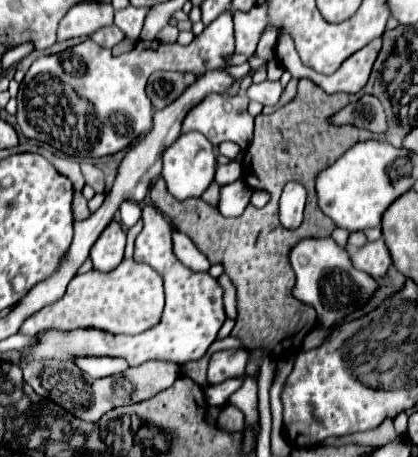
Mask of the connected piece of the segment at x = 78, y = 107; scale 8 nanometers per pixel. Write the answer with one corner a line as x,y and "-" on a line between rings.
219,16
213,20
201,36
197,36
189,45
178,43
163,44
163,42
137,42
135,50
129,54
113,56
111,50
101,48
91,38
73,48
43,56
35,60
25,74
21,88
17,94
17,126
27,138
45,142
55,146
57,150
69,156
107,156
115,154
127,146
131,146
139,134
151,128
151,102
145,98
145,82
157,70
179,70
179,72
193,72
197,76
205,74
207,70
225,68
225,56
233,54
233,20
231,16

